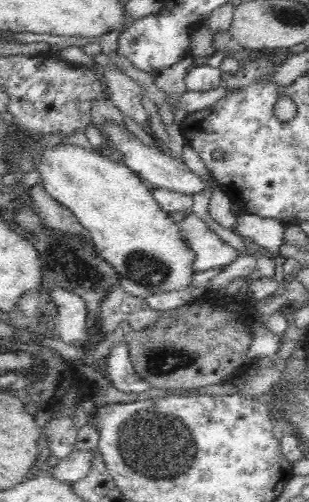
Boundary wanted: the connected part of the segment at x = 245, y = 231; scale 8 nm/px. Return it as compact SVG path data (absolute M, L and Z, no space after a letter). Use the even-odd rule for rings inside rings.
M245 212L237 216L233 229L247 242L252 240L259 250L276 257L279 247L285 241L285 229L290 225L279 219L263 218Z

